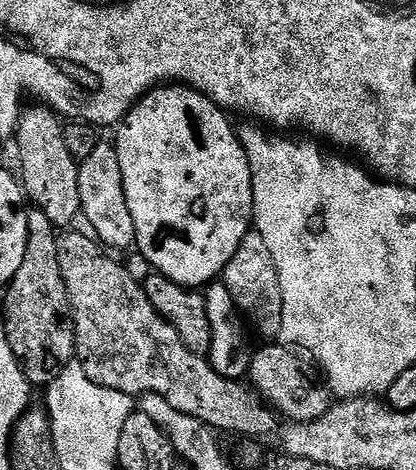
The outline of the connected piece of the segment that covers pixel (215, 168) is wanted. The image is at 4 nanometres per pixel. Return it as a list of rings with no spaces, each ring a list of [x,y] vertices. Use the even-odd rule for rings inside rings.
[[[166,84],[150,90],[138,100],[137,105],[129,109],[129,113],[121,119],[116,127],[117,155],[119,156],[119,172],[123,172],[123,192],[127,196],[127,208],[131,208],[131,220],[135,220],[136,249],[150,262],[152,269],[158,274],[175,280],[175,284],[190,288],[204,288],[211,282],[218,281],[224,275],[227,264],[231,264],[231,256],[239,252],[239,244],[251,233],[253,226],[253,177],[251,164],[247,160],[247,152],[241,147],[235,126],[229,123],[230,115],[215,105],[206,94],[200,94],[189,86]]]

